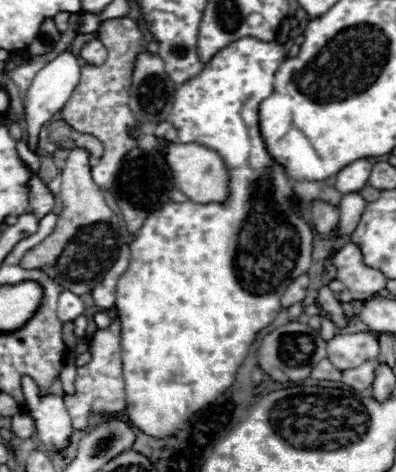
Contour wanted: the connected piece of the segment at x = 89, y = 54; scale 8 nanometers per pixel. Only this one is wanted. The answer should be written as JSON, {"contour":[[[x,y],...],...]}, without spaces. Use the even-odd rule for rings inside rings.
{"contour":[[[92,39],[90,43],[86,43],[80,51],[80,57],[84,63],[88,65],[102,65],[106,61],[106,47],[100,43],[100,39]]]}

